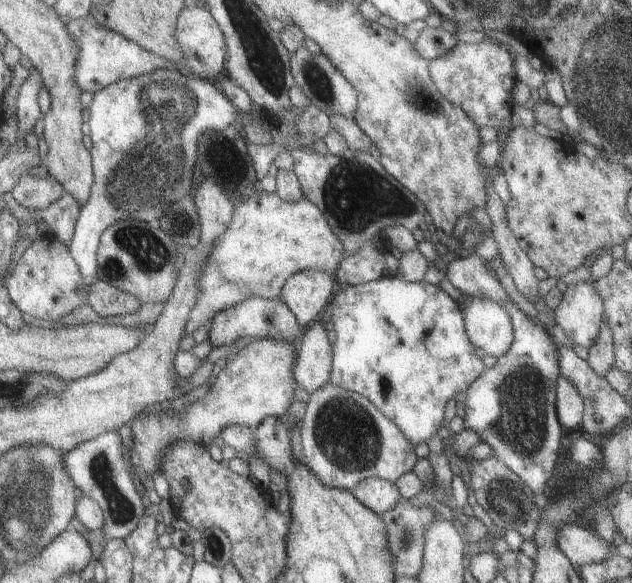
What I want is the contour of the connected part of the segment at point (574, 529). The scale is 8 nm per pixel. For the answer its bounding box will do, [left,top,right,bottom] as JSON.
[557,523,614,567]

